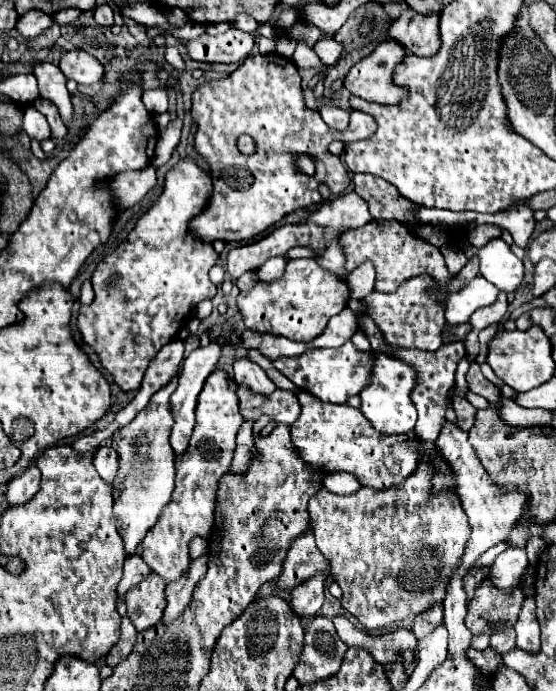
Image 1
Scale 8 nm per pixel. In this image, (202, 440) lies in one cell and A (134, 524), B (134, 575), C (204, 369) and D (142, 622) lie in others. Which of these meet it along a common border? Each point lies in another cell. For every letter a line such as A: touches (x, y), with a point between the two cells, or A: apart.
A: touches (166, 504)
B: touches (146, 563)
C: touches (194, 413)
D: touches (160, 576)

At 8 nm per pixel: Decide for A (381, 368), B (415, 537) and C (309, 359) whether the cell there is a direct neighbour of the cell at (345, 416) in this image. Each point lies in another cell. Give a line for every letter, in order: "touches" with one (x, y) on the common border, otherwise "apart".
A: touches (378, 430)
B: touches (392, 486)
C: touches (321, 399)

